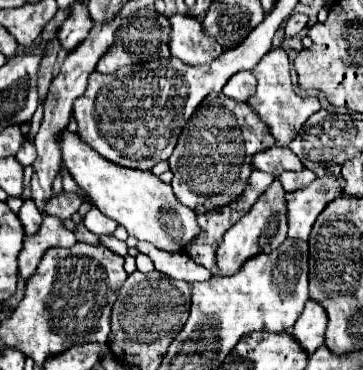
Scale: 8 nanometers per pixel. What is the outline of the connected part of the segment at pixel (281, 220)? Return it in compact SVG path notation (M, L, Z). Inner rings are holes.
M280 180L272 182L272 188L268 188L268 192L264 192L264 196L260 196L260 200L252 206L252 212L248 212L246 216L242 216L226 234L224 240L216 252L216 266L220 276L232 276L236 274L244 262L248 262L250 258L264 254L264 252L272 252L276 250L284 240L286 240L286 208L284 208L284 188L280 184Z

